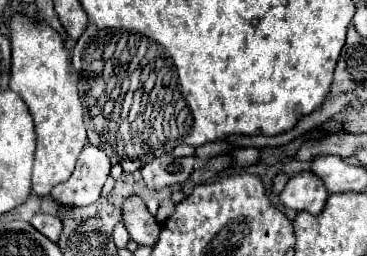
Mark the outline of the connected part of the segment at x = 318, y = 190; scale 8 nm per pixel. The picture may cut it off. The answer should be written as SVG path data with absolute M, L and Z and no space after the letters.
M310 171L290 177L284 191L280 193L280 201L286 209L308 211L312 215L318 215L324 209L326 197L328 197L326 187Z

